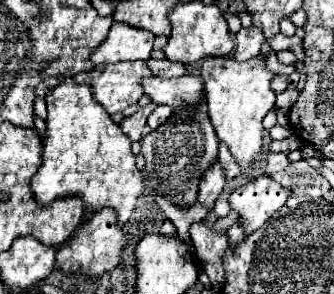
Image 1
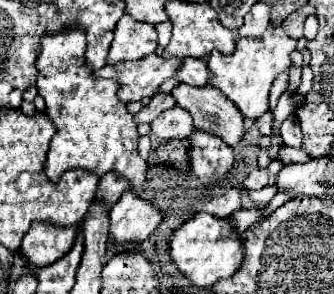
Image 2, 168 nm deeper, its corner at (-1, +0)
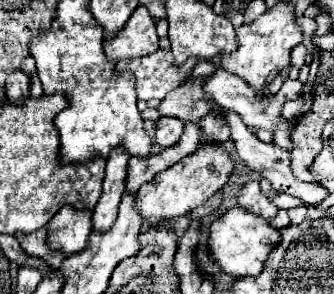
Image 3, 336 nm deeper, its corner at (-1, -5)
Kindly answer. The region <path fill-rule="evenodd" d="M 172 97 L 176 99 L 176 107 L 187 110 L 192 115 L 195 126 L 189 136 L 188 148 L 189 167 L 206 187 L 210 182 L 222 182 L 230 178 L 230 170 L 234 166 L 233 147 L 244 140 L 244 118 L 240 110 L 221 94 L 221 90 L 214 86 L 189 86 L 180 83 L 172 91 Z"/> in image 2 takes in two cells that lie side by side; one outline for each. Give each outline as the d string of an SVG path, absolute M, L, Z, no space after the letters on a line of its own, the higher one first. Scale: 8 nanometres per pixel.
M180 83L171 93L172 97L176 99L176 107L187 110L189 115L192 115L195 129L214 134L231 147L244 140L246 136L244 131L245 117L229 98L225 98L225 95L221 94L221 90L216 89L212 85L197 87Z
M194 129L189 136L190 146L188 148L189 167L206 187L210 182L222 182L230 178L230 170L234 166L233 147L228 146L218 136Z

